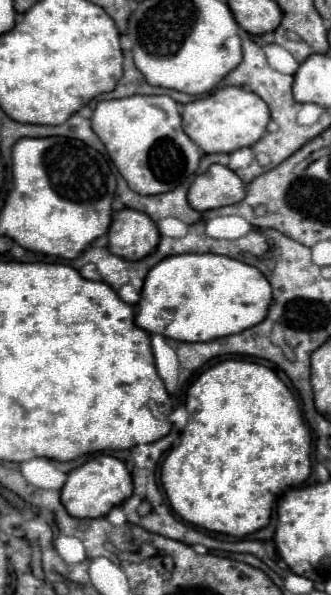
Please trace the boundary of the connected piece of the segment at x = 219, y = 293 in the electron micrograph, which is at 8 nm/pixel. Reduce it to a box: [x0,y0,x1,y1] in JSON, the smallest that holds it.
[136,253,274,343]

